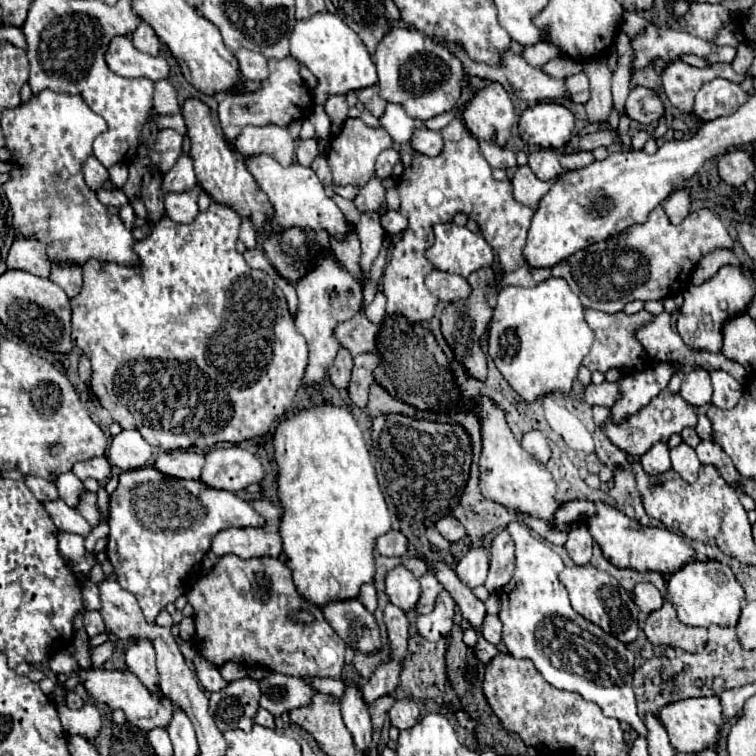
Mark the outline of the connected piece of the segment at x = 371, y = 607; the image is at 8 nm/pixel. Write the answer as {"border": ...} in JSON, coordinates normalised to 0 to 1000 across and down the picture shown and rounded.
{"border":[[[488,770],[488,772],[480,772],[478,775],[478,783],[472,788],[472,794],[488,807],[488,810],[496,810],[499,804],[499,788],[496,788],[496,775]]]}

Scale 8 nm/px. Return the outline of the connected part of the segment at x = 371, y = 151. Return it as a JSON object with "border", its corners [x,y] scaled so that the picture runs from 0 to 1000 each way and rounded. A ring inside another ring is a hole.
{"border":[[[459,156],[451,175],[438,183],[435,198],[433,198],[433,217],[440,230],[440,241],[459,241],[470,246],[483,246],[493,235],[493,220],[499,206],[509,198],[517,196],[520,185],[509,175],[509,169],[488,169],[480,164],[478,156]]]}

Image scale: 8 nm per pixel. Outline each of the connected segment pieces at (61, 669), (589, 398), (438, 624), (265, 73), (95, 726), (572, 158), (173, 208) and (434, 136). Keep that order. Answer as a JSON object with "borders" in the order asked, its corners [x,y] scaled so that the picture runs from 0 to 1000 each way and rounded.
{"borders":[[[[75,862],[67,873],[65,873],[65,884],[73,892],[97,892],[102,886],[102,878],[97,873],[97,868],[91,862]]],[[[800,503],[800,505],[792,508],[792,511],[779,508],[779,511],[774,513],[774,532],[776,532],[779,537],[792,534],[792,537],[808,540],[819,526],[821,526],[819,505],[803,505],[803,503]]],[[[586,780],[578,788],[575,804],[565,815],[552,817],[552,831],[554,839],[570,849],[578,849],[581,844],[589,844],[597,836],[599,828],[599,815],[602,815],[602,794],[591,780]]],[[[316,66],[311,69],[316,87],[319,87],[319,98],[324,106],[353,106],[356,103],[356,93],[353,93],[353,77],[348,77],[348,71],[335,69],[335,66]]],[[[86,931],[75,934],[81,960],[89,971],[104,971],[110,976],[126,976],[131,971],[134,947],[123,931],[112,931],[107,939],[94,939]]],[[[761,201],[761,204],[745,204],[742,206],[742,220],[747,225],[769,225],[769,222],[779,220],[782,214],[787,214],[782,201]]],[[[255,246],[253,251],[239,254],[239,257],[221,254],[221,257],[218,257],[221,286],[224,286],[229,294],[237,294],[237,296],[253,296],[253,294],[258,291],[258,286],[263,283],[263,275],[261,275],[263,254],[266,254],[263,246]]],[[[567,169],[546,172],[544,193],[546,193],[546,198],[552,198],[562,206],[581,206],[586,201],[583,175],[575,175],[575,172],[567,172]]]]}

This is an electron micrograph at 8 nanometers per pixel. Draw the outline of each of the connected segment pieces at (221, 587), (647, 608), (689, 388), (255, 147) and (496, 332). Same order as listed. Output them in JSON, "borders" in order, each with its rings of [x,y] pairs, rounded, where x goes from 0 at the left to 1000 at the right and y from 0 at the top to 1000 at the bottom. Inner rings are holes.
{"borders":[[[[311,733],[292,735],[274,762],[263,765],[247,786],[258,804],[258,854],[261,862],[282,881],[313,876],[319,881],[353,881],[356,886],[380,894],[435,894],[448,897],[454,886],[456,849],[430,823],[427,810],[414,796],[403,794],[388,772],[382,749],[358,735],[321,741]]],[[[845,770],[837,780],[840,786],[840,799],[853,810],[864,810],[864,807],[872,807],[872,802],[877,802],[877,788],[874,783],[861,772],[861,770]]],[[[925,487],[909,495],[898,495],[901,497],[901,524],[903,529],[909,529],[914,537],[933,537],[940,532],[940,497],[935,489]]],[[[361,164],[353,167],[353,169],[327,167],[313,180],[311,198],[321,209],[356,204],[372,220],[385,220],[388,206],[390,206],[390,185],[382,180],[380,169],[369,169],[369,167],[361,167]]],[[[724,368],[721,373],[692,381],[692,378],[665,378],[657,394],[657,405],[652,413],[652,421],[647,426],[647,471],[652,474],[655,484],[665,495],[665,500],[676,508],[676,513],[697,532],[705,532],[708,526],[739,516],[753,519],[755,508],[763,497],[763,489],[769,484],[769,476],[776,471],[784,455],[784,439],[776,431],[771,421],[771,405],[766,394],[755,386],[750,370],[745,368]]]]}

